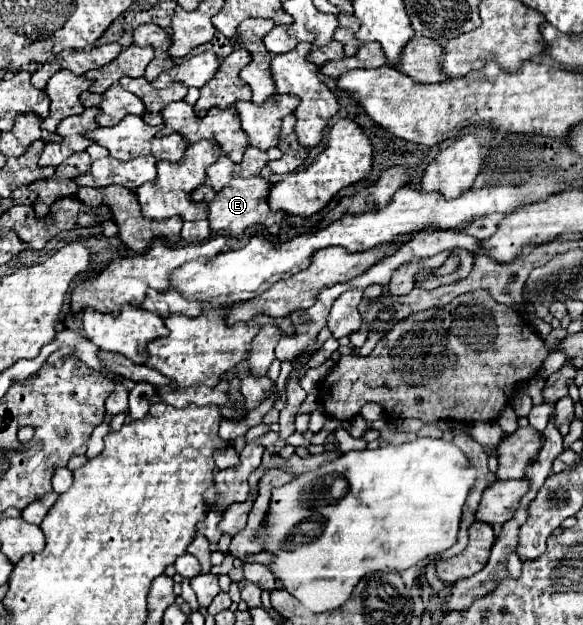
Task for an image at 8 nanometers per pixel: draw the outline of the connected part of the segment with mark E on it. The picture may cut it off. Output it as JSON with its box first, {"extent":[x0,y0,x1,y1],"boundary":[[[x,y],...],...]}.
{"extent":[193,176,281,236],"boundary":[[[253,176],[253,178],[235,178],[231,184],[227,184],[223,190],[215,192],[211,186],[203,184],[197,190],[193,190],[193,200],[205,202],[209,206],[209,226],[213,232],[225,232],[231,236],[241,236],[249,226],[253,224],[261,224],[265,226],[269,232],[273,230],[273,234],[277,234],[279,230],[279,220],[281,214],[273,212],[267,206],[267,192],[269,192],[271,184],[261,178],[261,176]]]}

